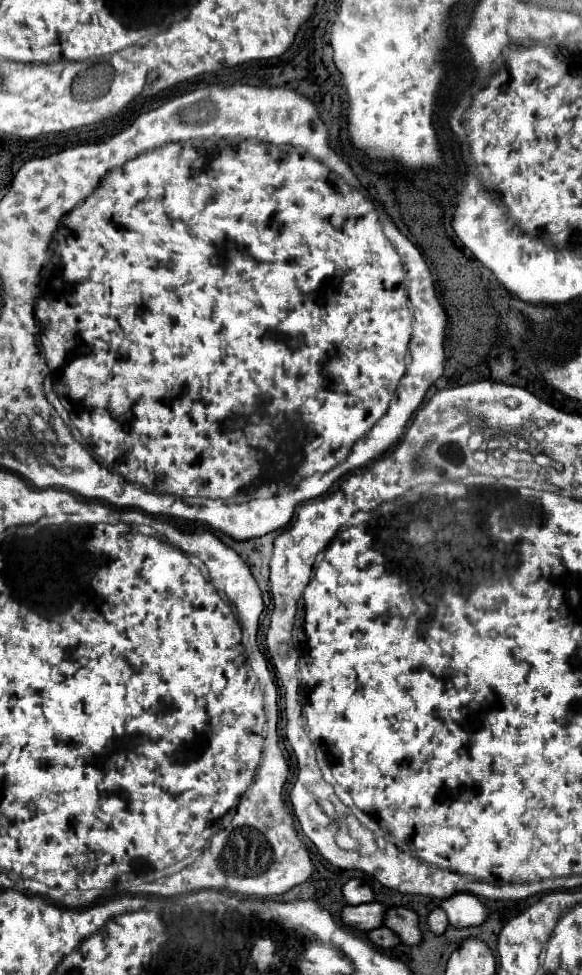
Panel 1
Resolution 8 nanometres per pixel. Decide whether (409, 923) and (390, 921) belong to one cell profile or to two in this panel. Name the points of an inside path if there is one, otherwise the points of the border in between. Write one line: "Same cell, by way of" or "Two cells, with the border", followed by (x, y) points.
Same cell, by way of (400, 923)

